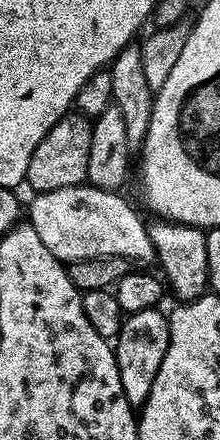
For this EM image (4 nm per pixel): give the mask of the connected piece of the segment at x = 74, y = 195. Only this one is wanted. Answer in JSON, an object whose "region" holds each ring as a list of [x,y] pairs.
{"region":[[[88,182],[73,185],[69,189],[40,191],[31,203],[29,221],[33,229],[37,229],[45,249],[49,249],[49,253],[53,253],[53,257],[57,257],[64,264],[101,257],[125,257],[132,264],[147,265],[150,259],[152,262],[156,258],[155,246],[147,232],[148,224],[143,223],[142,217],[135,212],[134,205],[121,196],[119,191],[102,191],[100,187],[93,187]]]}

